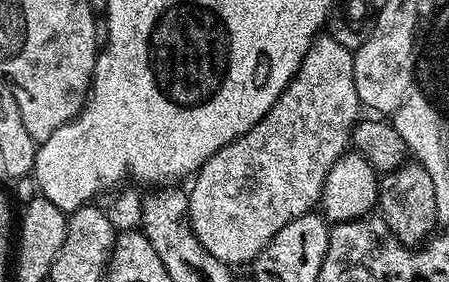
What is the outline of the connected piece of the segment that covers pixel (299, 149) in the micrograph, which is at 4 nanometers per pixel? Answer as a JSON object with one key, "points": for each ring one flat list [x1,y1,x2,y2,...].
{"points":[[329,34,319,35,300,62,294,79,288,82,280,98,276,98,272,110,252,130,212,154,193,177,194,185,188,188,190,225,200,246,212,258,220,258,220,262,231,266,253,262,288,222,309,213,321,201,324,182,332,166,347,151,350,133,359,119,354,52,340,46]]}

